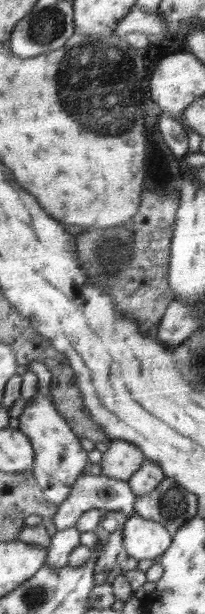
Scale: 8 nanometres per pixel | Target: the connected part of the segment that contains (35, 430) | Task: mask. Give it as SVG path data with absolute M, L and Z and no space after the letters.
M37 392L27 402L18 420L18 429L31 440L35 450L31 469L35 481L43 490L47 501L59 505L69 496L77 478L83 475L83 469L88 462L88 452L81 446L80 438L71 431L69 424L57 413L49 394Z

